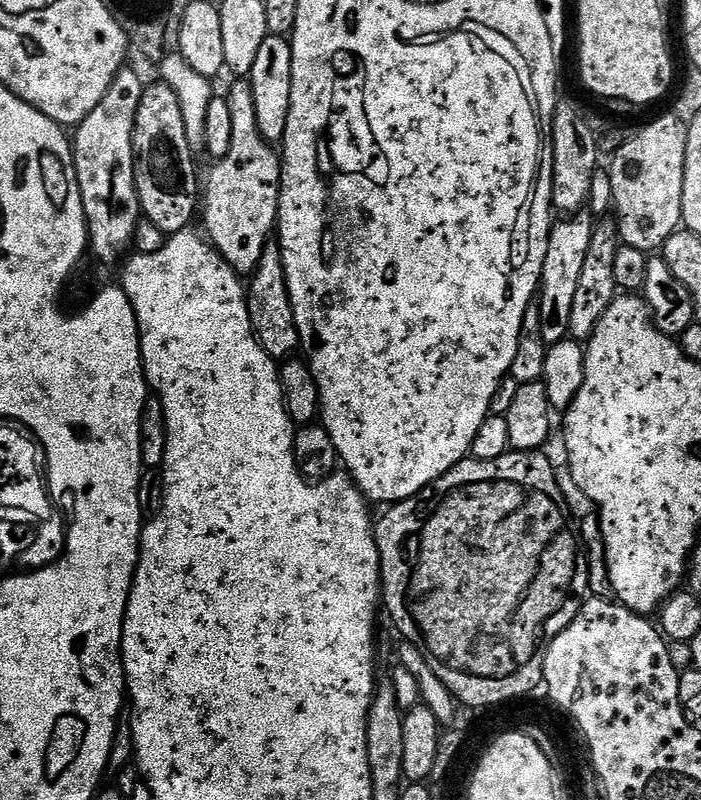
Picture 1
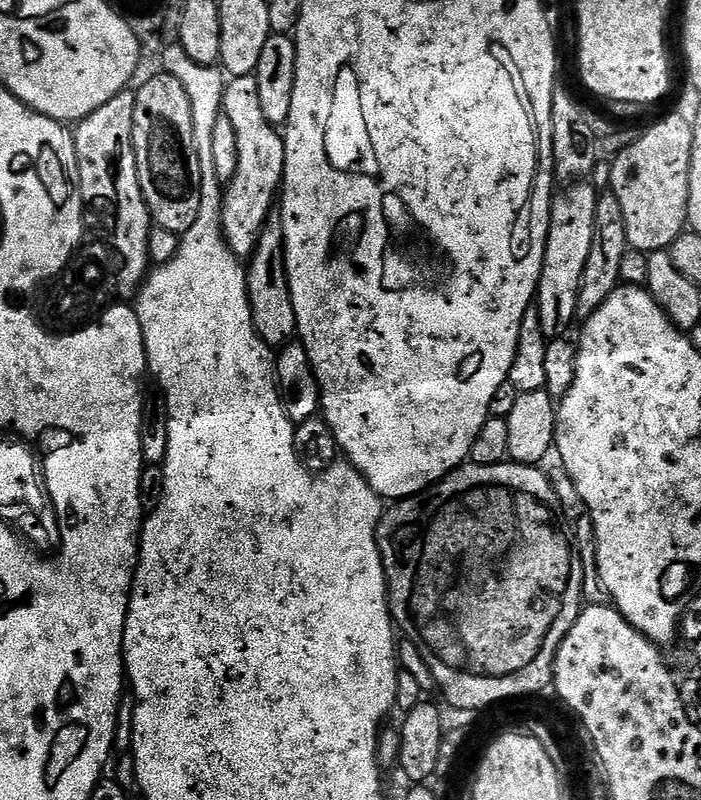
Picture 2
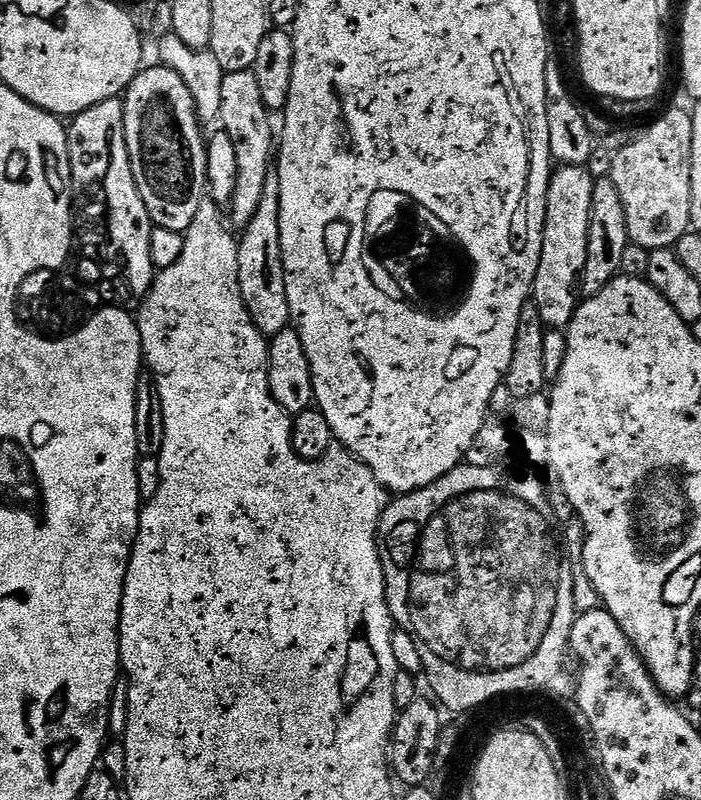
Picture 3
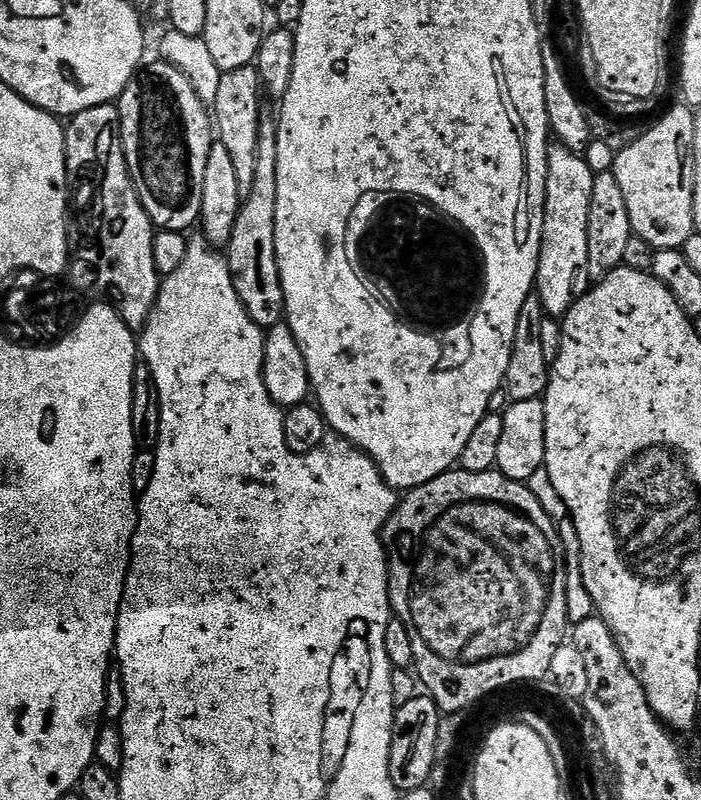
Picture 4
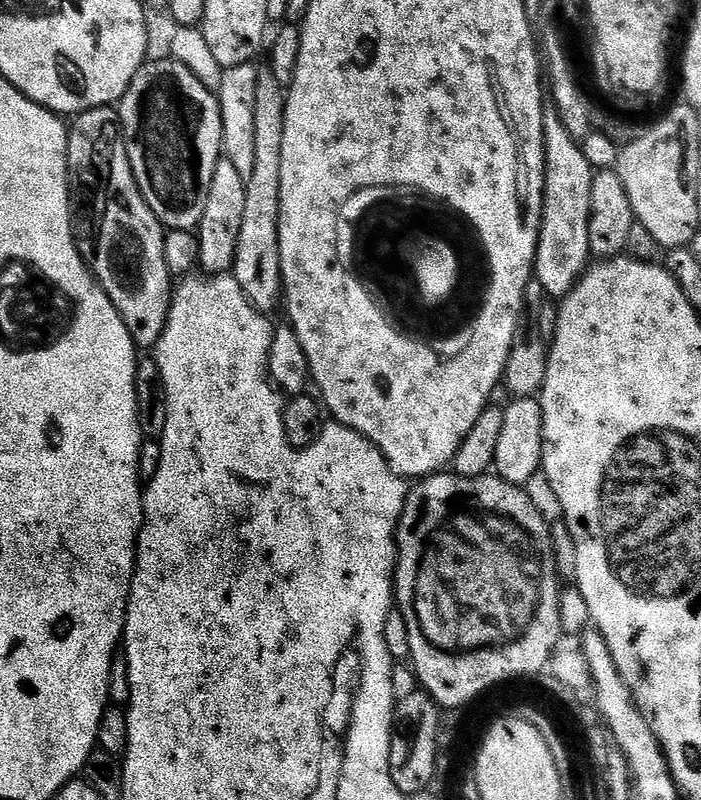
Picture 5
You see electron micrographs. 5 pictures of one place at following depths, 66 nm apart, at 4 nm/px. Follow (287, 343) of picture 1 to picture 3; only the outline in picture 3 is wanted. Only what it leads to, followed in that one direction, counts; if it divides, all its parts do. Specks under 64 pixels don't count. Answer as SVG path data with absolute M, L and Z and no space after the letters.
M274 174L266 178L266 186L262 189L262 200L254 210L254 218L242 229L238 236L238 286L242 294L242 302L254 322L254 326L265 338L274 337L290 327L292 315L290 302L286 302L286 274L282 262L282 242L280 241L280 179Z

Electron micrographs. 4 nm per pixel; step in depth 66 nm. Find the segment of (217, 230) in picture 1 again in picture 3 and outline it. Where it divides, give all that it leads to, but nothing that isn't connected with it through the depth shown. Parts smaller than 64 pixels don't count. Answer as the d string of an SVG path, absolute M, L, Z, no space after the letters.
M250 68L237 72L226 72L222 78L222 100L219 123L223 131L230 134L234 142L234 154L238 154L238 182L234 190L234 198L230 205L231 223L237 229L244 229L254 218L254 210L262 200L262 189L266 186L266 178L274 168L274 128L268 108L262 102L262 93L258 87L258 78Z

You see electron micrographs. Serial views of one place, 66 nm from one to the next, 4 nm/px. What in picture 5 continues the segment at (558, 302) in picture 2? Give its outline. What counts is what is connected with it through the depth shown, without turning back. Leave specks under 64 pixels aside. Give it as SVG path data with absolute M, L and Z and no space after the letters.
M551 102L544 105L542 130L544 131L544 201L540 215L534 280L535 283L542 286L545 297L563 298L569 296L576 289L580 277L590 267L590 257L592 256L590 250L590 182L594 175L594 169L590 166L590 162L586 162L581 141L575 140L566 130L566 126L562 126L562 118L558 114L555 104Z

